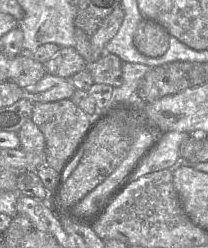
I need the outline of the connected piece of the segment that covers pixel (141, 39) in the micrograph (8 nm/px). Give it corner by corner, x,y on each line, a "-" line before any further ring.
143,18
138,24
133,41
138,51
150,58
163,56
169,49
168,31
159,23

